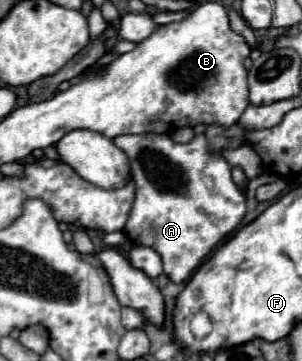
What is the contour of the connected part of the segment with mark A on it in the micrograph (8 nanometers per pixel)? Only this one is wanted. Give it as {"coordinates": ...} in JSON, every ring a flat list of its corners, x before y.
{"coordinates":[[153,132,139,136,117,136,113,142,129,156,135,180,135,202,129,212,129,222,125,224,125,234,129,234,131,242,159,252,169,280,181,284,199,268,213,248,217,248,239,226,246,214,246,196,231,180,231,166,227,160,209,152,203,134,195,136,187,144,177,144,167,134]]}

